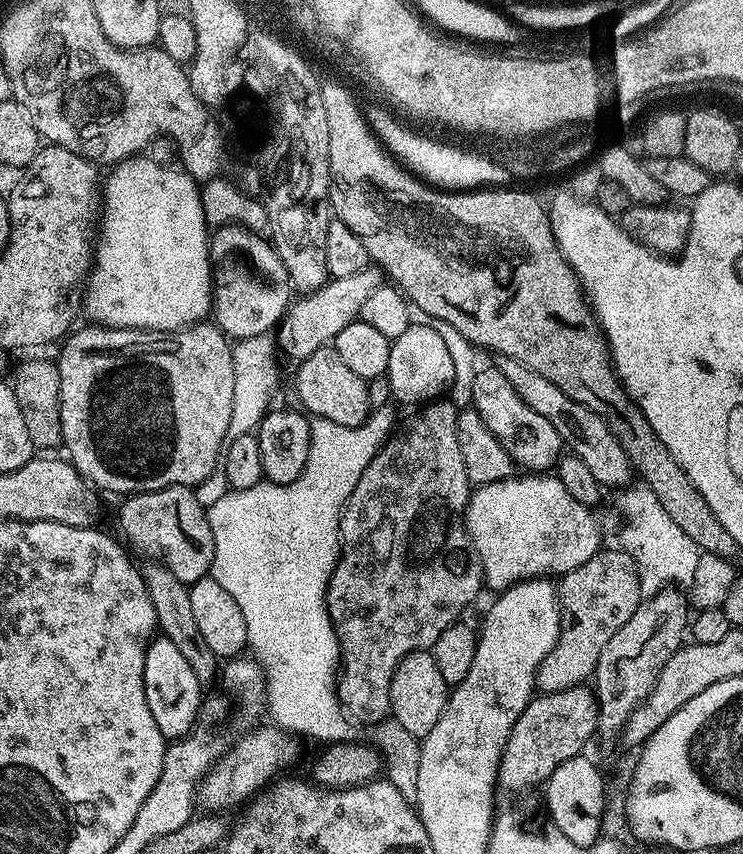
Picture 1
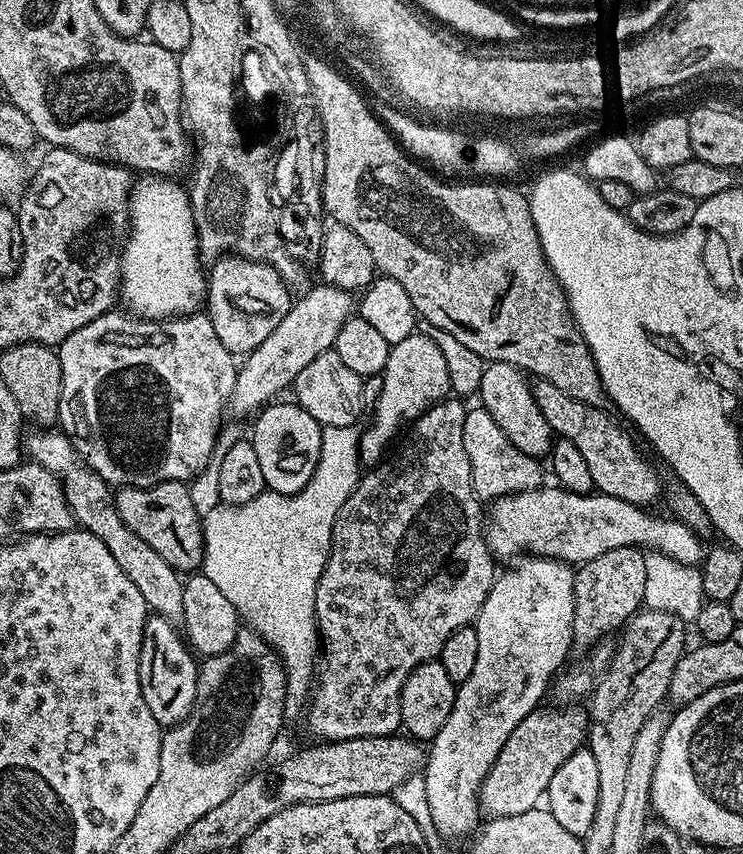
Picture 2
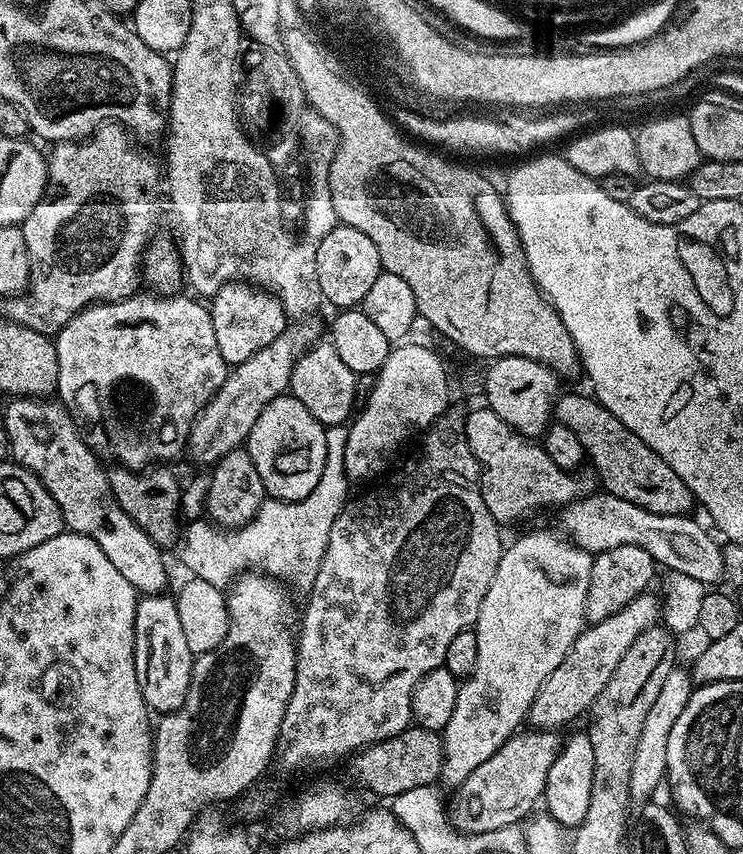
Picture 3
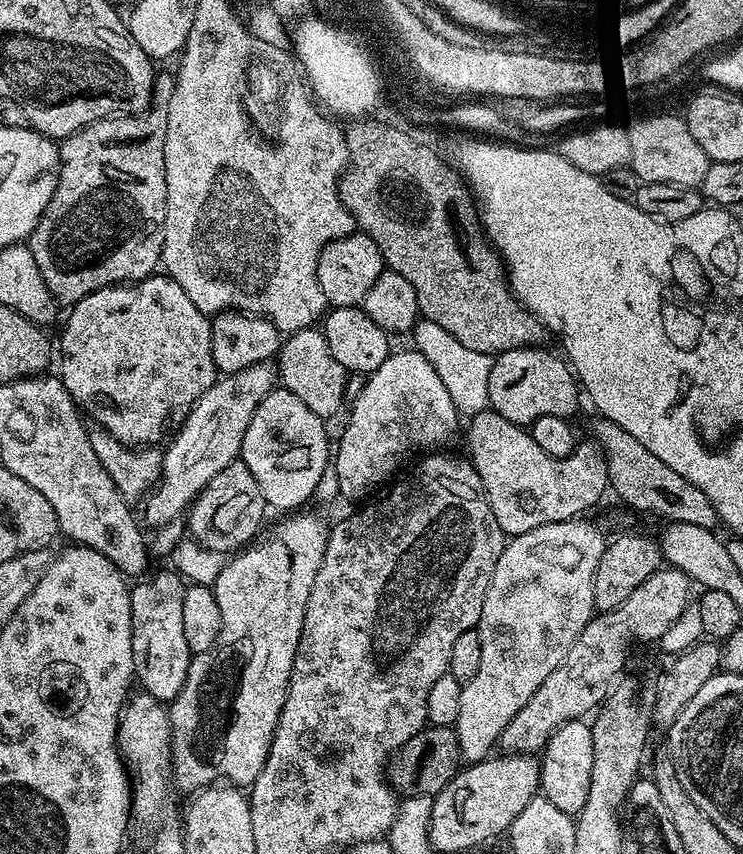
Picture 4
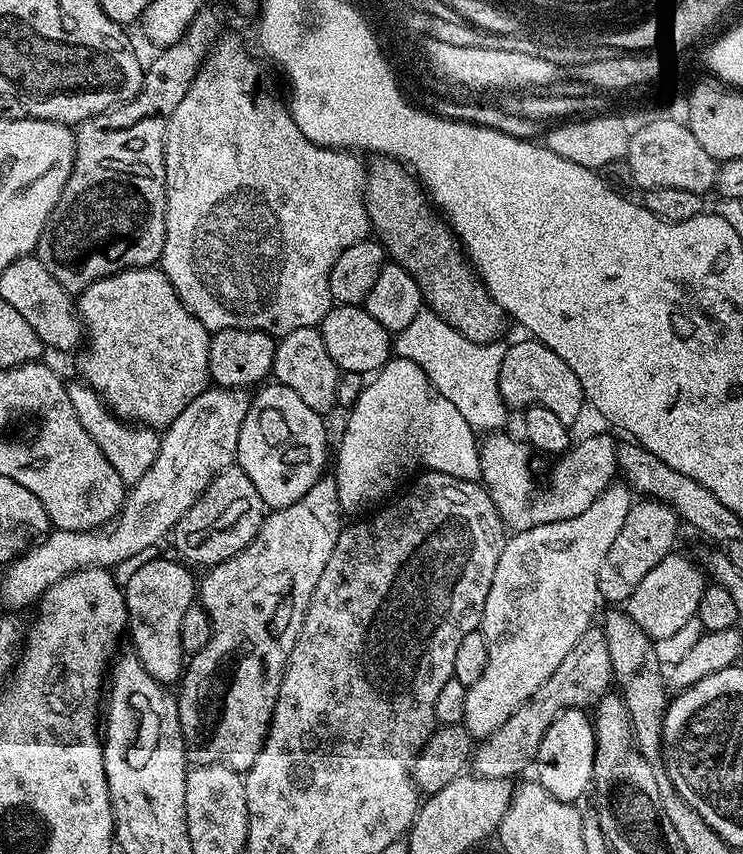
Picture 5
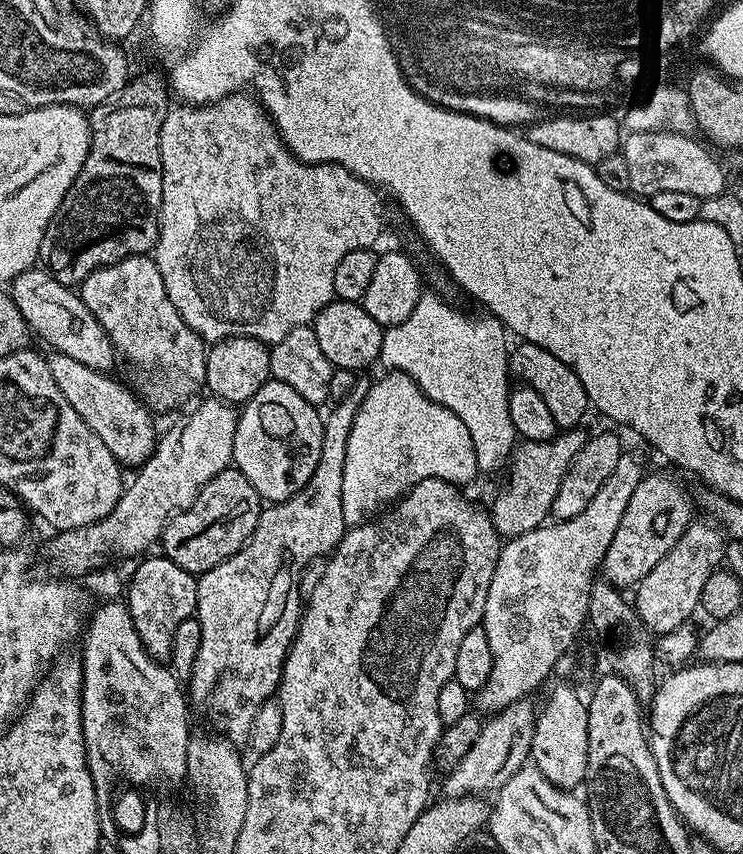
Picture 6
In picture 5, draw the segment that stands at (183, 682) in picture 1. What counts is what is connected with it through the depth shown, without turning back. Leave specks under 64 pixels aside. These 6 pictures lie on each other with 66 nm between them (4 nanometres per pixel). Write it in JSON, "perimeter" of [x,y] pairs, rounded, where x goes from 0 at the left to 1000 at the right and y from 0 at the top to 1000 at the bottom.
{"perimeter":[[[199,656],[195,660],[184,659],[178,671],[172,674],[172,680],[166,680],[167,708],[172,715],[171,744],[178,744],[180,767],[197,780],[197,789],[202,789],[215,801],[227,803],[236,802],[244,795],[250,781],[250,765],[245,756],[245,724],[250,714],[266,698],[266,679],[252,670],[254,666],[246,659],[236,660],[231,656]]]}

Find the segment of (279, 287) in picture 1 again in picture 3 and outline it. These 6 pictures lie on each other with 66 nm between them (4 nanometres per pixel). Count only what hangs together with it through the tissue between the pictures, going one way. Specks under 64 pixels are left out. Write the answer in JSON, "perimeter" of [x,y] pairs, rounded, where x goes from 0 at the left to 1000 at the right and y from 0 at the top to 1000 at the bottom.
{"perimeter":[[[327,330],[299,335],[283,351],[283,364],[288,377],[288,391],[293,395],[293,410],[310,429],[331,424],[353,405],[363,405],[374,391],[380,391],[390,378],[390,371],[374,354],[374,349],[355,338]]]}

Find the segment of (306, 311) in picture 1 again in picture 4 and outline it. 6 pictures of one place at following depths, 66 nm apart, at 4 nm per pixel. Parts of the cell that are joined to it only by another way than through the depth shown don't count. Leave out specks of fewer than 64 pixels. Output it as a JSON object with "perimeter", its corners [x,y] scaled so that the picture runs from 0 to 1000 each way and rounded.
{"perimeter":[[[365,425],[343,426],[331,433],[297,439],[277,461],[264,467],[248,495],[236,502],[231,521],[219,526],[221,544],[210,570],[192,582],[195,615],[215,618],[229,612],[257,591],[288,555],[315,542],[323,532],[326,513],[331,513],[331,499],[336,499],[336,489],[342,489],[342,480],[347,480],[353,466],[373,450],[374,436]]]}

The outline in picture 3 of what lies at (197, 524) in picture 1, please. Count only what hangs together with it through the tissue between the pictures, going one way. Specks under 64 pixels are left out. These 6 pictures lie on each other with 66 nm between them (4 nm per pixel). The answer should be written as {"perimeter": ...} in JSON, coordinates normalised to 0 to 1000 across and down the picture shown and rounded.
{"perimeter":[[[210,546],[203,550],[179,550],[175,548],[152,547],[145,553],[148,574],[156,581],[159,593],[180,607],[180,611],[209,637],[225,639],[244,631],[244,577],[245,567],[237,563],[237,557],[221,546]]]}

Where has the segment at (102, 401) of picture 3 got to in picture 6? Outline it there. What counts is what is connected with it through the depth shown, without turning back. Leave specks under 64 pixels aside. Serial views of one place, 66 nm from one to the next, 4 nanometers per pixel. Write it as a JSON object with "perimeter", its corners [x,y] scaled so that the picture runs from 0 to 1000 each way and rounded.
{"perimeter":[[[203,299],[176,300],[127,316],[105,341],[157,413],[190,436],[186,459],[206,484],[226,482],[276,453],[277,399],[256,386],[245,368],[234,363],[234,354],[223,344],[218,321]]]}

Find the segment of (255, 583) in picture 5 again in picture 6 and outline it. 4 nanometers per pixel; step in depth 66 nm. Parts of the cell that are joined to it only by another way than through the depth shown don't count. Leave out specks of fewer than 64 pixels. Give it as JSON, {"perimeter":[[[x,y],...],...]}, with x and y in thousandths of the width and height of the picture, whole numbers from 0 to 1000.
{"perimeter":[[[490,447],[478,450],[471,457],[468,464],[459,468],[451,470],[440,479],[439,486],[435,488],[436,502],[433,504],[433,532],[428,532],[428,546],[423,546],[423,555],[417,560],[417,564],[412,564],[412,569],[406,569],[406,574],[401,574],[401,578],[396,578],[389,585],[382,585],[378,590],[361,590],[354,596],[347,607],[347,611],[339,622],[339,629],[328,636],[318,648],[310,653],[304,653],[304,658],[299,658],[293,663],[288,663],[281,670],[268,671],[264,680],[264,714],[261,724],[272,733],[272,756],[266,760],[266,770],[261,770],[261,785],[258,793],[250,799],[250,814],[256,821],[257,828],[264,829],[269,834],[276,834],[288,847],[296,848],[295,856],[306,862],[314,869],[324,869],[334,862],[334,856],[345,848],[345,837],[350,834],[350,828],[359,822],[361,819],[373,814],[377,804],[377,790],[382,783],[382,773],[388,768],[388,758],[393,755],[393,748],[398,745],[398,737],[404,734],[404,722],[406,720],[406,693],[404,698],[404,669],[413,663],[419,656],[440,652],[448,642],[455,639],[455,635],[462,630],[466,622],[466,615],[460,607],[460,546],[466,546],[466,516],[471,513],[471,501],[476,499],[476,489],[485,479],[485,472],[493,466],[497,451]]]}

